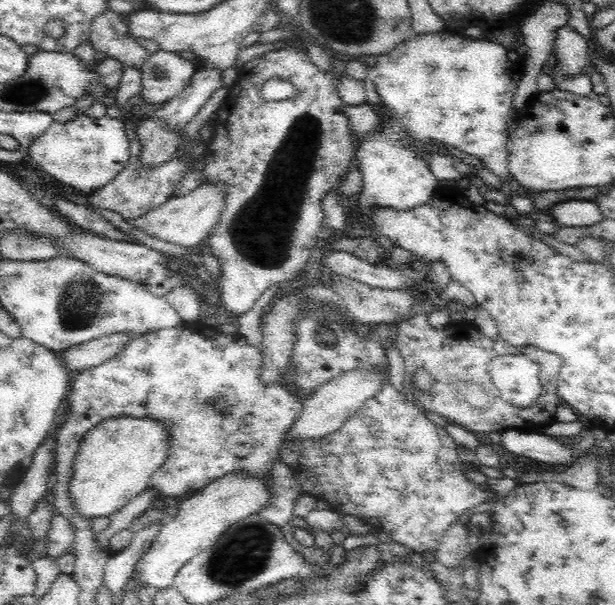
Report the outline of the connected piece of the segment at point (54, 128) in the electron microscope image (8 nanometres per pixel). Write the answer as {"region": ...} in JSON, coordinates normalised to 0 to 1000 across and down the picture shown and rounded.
{"region":[[[127,190],[106,203],[88,200],[49,240],[47,256],[55,266],[55,276],[75,283],[81,293],[145,326],[153,316],[179,302],[208,273],[210,226],[202,213],[200,195]]]}

